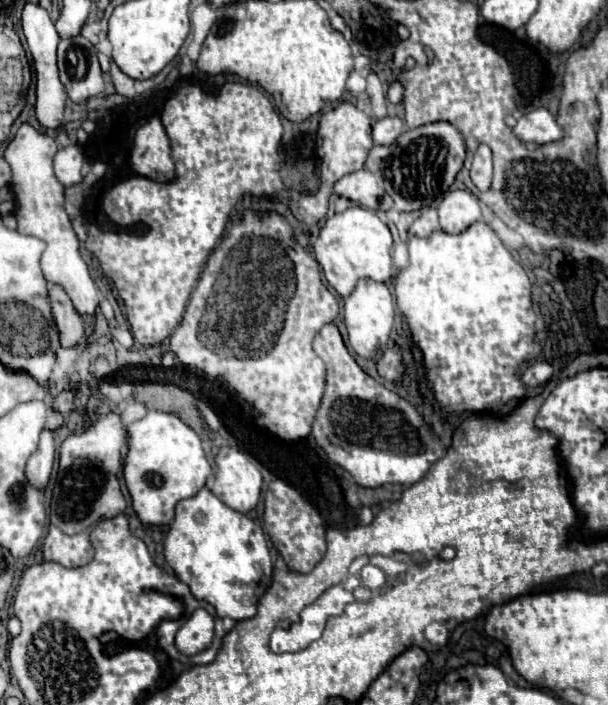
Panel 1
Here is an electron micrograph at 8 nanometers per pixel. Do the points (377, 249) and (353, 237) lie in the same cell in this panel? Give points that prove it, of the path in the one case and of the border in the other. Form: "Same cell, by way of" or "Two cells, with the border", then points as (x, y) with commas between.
Same cell, by way of (370, 237)

